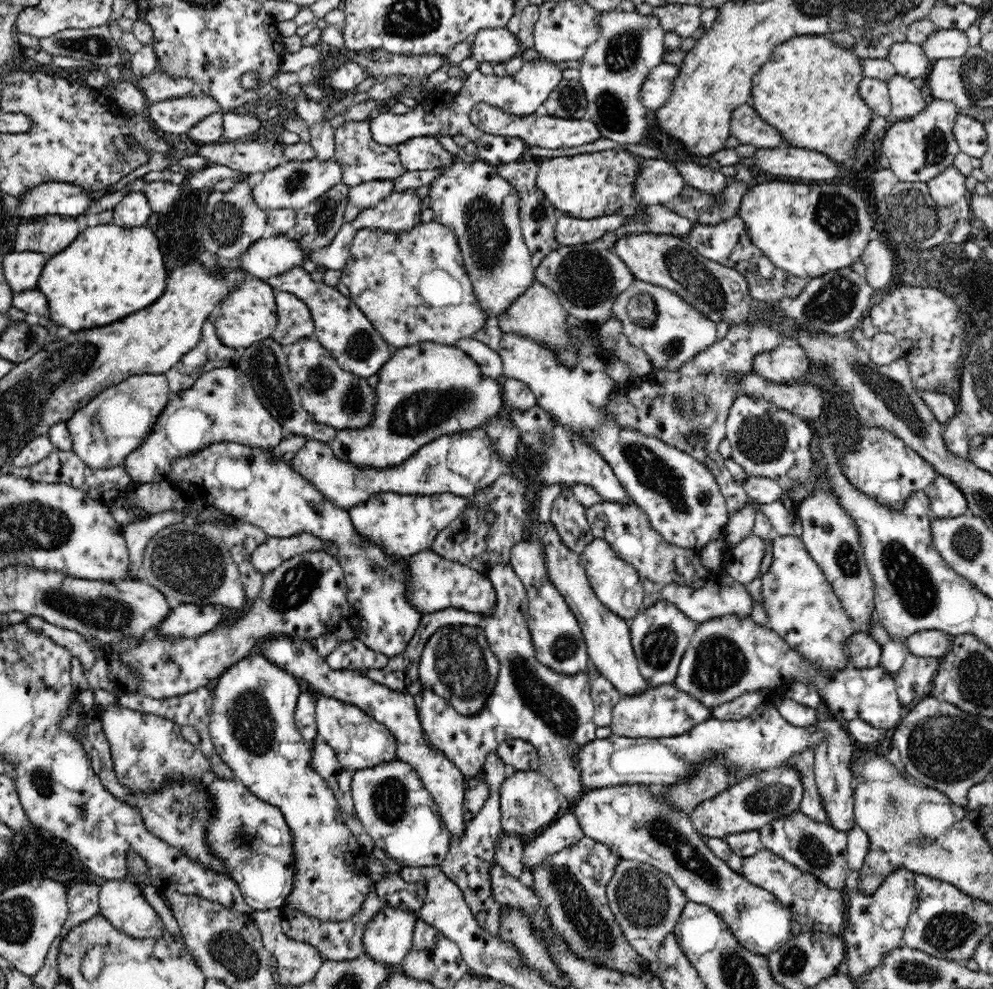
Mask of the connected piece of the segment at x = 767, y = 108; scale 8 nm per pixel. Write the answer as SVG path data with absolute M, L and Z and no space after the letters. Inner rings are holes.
M827 34L795 36L776 45L766 64L760 67L757 76L754 76L750 103L762 120L780 131L787 144L823 152L847 168L856 162L858 140L873 117L870 107L859 92L865 77L861 59L854 49L836 44Z

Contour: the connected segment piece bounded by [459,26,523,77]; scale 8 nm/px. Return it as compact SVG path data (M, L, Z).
M506 26L478 30L471 41L471 55L459 62L462 77L474 72L478 62L505 63L523 51L517 35Z

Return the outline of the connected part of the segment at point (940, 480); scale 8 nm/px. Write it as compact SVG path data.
M937 475L925 490L930 502L930 514L934 519L950 518L968 513L968 505L962 492L948 477Z

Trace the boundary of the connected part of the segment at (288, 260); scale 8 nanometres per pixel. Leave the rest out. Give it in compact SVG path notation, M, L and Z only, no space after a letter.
M290 234L260 238L244 251L235 264L247 274L265 281L271 276L280 276L288 270L302 267L308 259L308 252L299 247L299 242Z

